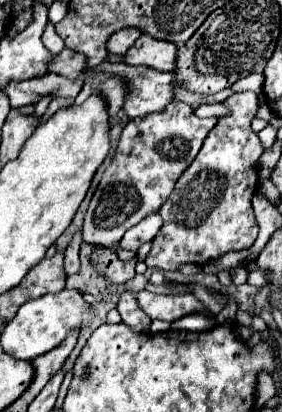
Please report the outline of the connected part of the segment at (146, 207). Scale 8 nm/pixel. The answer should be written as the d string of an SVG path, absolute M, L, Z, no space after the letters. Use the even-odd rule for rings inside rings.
M170 102L160 112L132 118L124 126L112 164L104 170L102 180L90 200L84 216L84 242L116 250L128 228L146 218L146 214L158 212L158 206L166 202L178 176L196 158L204 138L216 126L216 122L218 118L198 118L184 102Z

